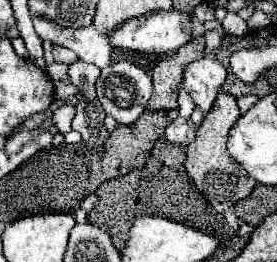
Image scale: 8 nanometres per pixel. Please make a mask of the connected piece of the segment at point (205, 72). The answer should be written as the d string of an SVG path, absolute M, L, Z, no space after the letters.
M221 28L209 30L205 32L205 40L207 40L207 54L197 60L191 62L183 74L183 88L187 90L187 94L193 98L193 102L197 104L197 108L207 114L217 98L219 86L225 82L225 68L223 64L219 64L215 60L215 50L221 44L225 32Z

